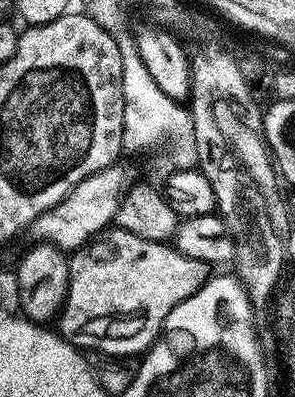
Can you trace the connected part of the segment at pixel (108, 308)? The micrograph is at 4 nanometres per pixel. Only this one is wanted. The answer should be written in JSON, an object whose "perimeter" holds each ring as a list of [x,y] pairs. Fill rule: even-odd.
{"perimeter":[[[110,227],[69,257],[69,293],[59,314],[59,332],[69,344],[82,351],[94,349],[97,353],[110,353],[113,359],[129,359],[125,357],[132,353],[144,354],[160,337],[167,315],[171,315],[180,301],[205,286],[210,276],[210,266],[199,259],[184,257],[172,244],[148,241],[139,235],[131,235],[126,229]]]}

